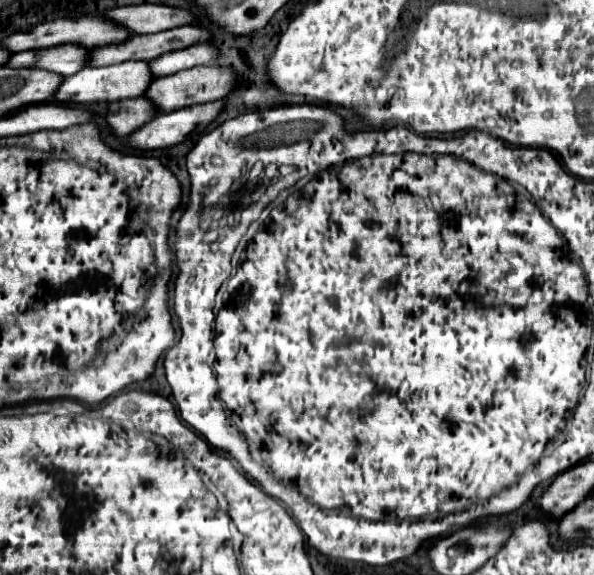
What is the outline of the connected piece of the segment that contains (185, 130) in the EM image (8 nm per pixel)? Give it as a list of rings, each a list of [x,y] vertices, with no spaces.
[[[225,101],[203,103],[195,107],[177,109],[171,113],[161,113],[143,125],[139,131],[127,137],[127,143],[137,149],[163,149],[181,143],[197,127],[211,125],[219,113],[225,109]]]

